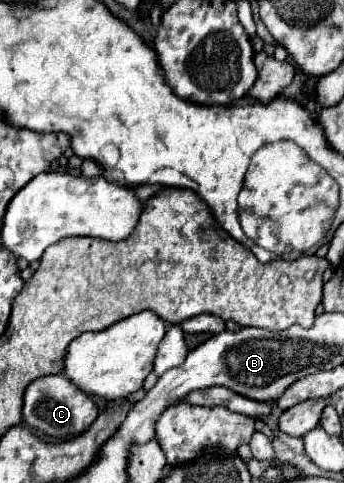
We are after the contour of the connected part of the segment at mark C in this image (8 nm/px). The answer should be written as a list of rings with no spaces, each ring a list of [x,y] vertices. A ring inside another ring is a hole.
[[[60,373],[60,375],[40,377],[28,385],[28,389],[24,393],[22,413],[24,413],[26,425],[44,431],[50,437],[68,439],[68,437],[76,437],[76,435],[84,433],[94,423],[94,419],[98,417],[100,411],[90,395],[86,395],[84,391],[78,391],[78,387],[74,387],[66,379],[66,375]]]

